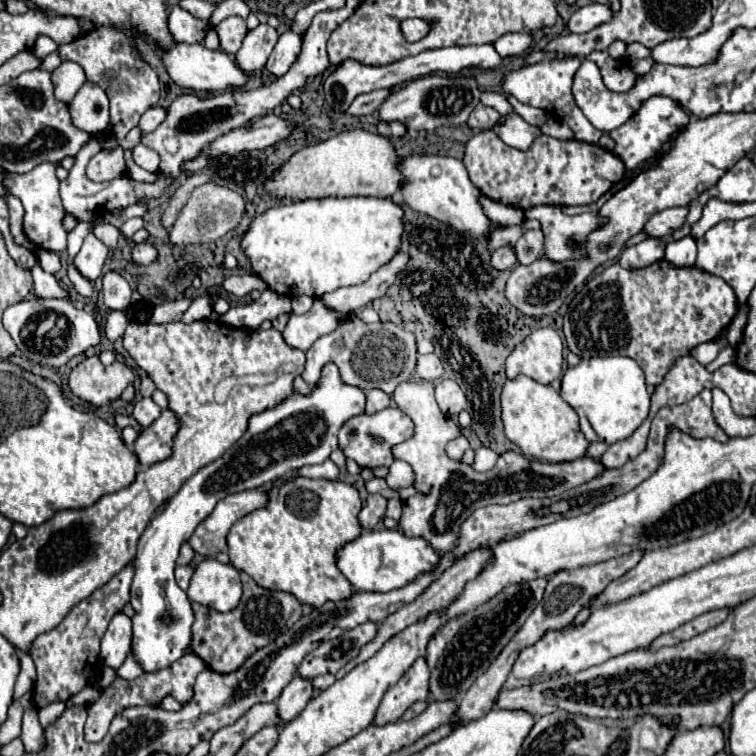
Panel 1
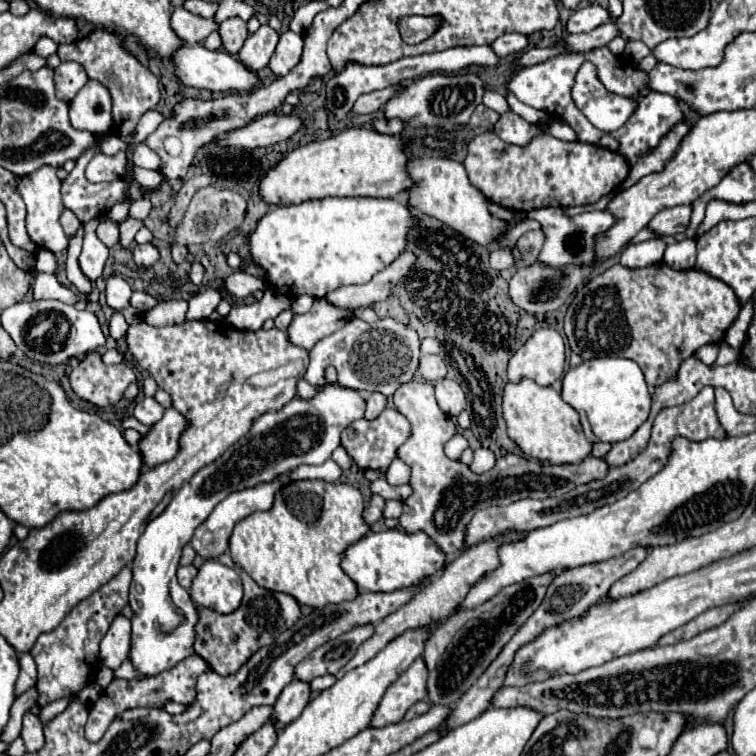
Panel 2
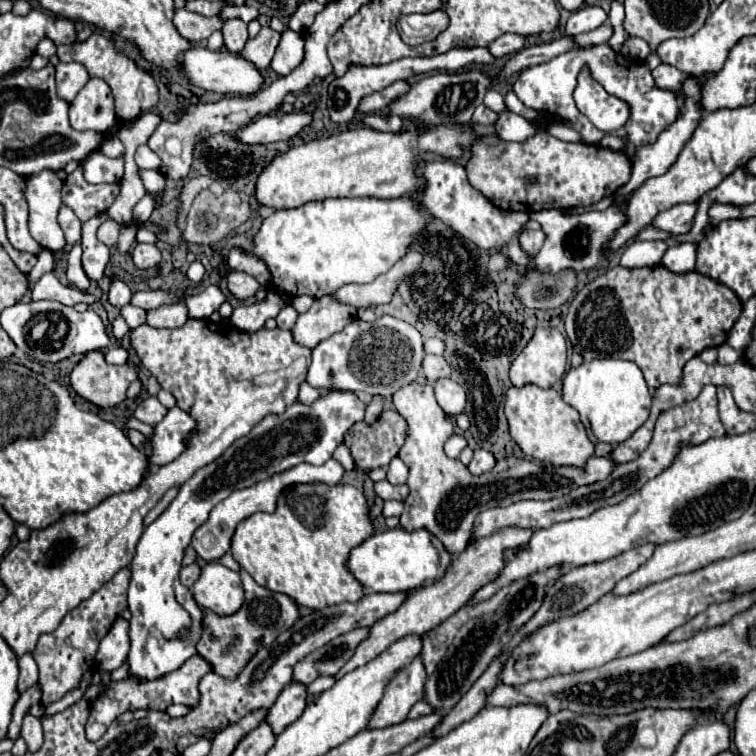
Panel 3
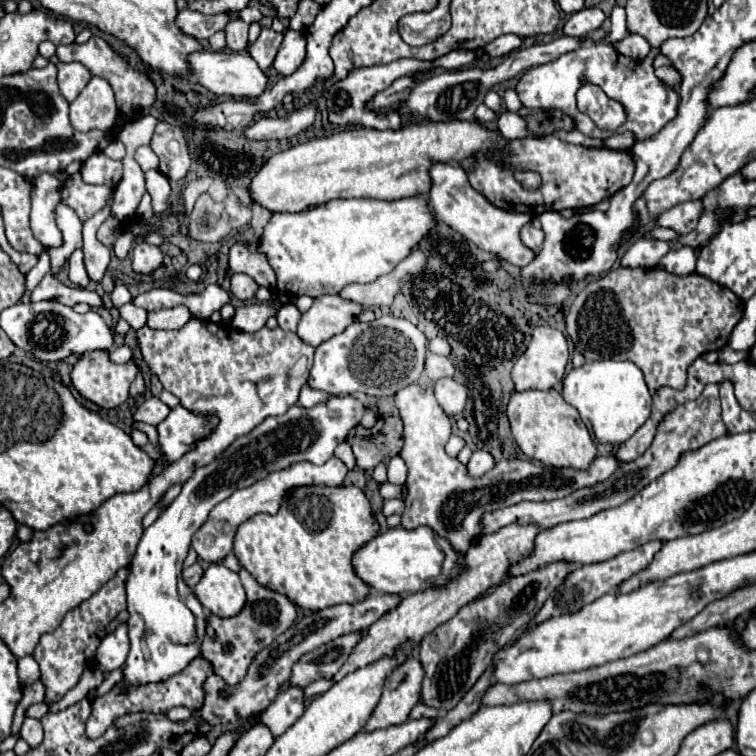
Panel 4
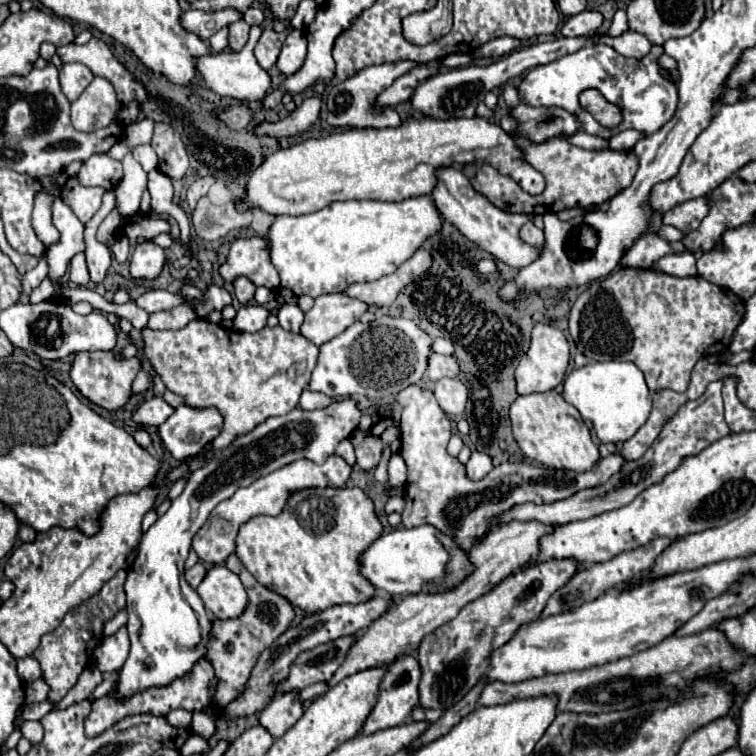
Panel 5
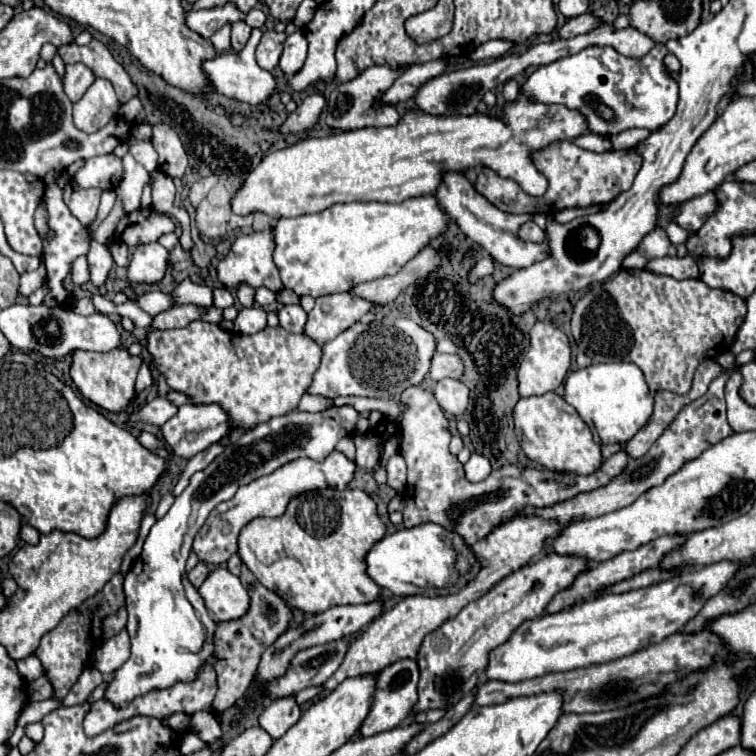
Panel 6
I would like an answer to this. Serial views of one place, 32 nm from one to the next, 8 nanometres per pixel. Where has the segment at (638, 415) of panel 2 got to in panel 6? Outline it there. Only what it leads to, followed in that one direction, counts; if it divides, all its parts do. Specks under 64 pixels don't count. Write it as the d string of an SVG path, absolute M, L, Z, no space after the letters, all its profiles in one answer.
M632 362L590 364L586 368L572 370L564 382L564 400L572 404L590 430L596 432L600 444L628 442L644 422L648 422L654 404L642 370Z

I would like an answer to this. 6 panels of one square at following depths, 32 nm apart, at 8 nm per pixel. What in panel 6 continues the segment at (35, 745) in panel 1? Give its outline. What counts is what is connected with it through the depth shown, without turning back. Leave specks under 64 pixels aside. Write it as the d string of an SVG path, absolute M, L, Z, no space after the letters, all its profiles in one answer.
M34 722L34 724L28 724L26 728L24 728L24 734L32 740L32 742L40 742L42 740L42 736L44 736L44 726L40 724L40 722Z

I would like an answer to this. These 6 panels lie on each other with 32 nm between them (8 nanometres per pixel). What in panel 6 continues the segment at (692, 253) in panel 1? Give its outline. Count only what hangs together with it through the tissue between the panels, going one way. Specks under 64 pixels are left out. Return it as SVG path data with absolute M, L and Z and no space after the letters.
M664 256L648 262L646 266L650 272L666 274L672 278L698 278L698 266L692 256Z

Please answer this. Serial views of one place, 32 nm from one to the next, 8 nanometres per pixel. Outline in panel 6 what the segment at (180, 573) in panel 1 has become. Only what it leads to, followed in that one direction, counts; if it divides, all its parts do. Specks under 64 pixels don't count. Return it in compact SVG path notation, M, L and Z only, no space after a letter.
M198 562L186 576L188 576L188 580L192 582L192 586L194 588L198 588L202 582L204 582L204 578L210 574L210 570L208 570L208 566L204 564L204 562Z

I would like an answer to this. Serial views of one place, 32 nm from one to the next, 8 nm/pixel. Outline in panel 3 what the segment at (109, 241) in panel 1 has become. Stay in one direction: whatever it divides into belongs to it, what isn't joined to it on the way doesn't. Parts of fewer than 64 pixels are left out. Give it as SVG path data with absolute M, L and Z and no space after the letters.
M114 220L102 222L100 228L98 228L100 242L104 242L106 246L114 246L116 240L118 240L118 230L120 230L120 224L118 222L114 222Z

